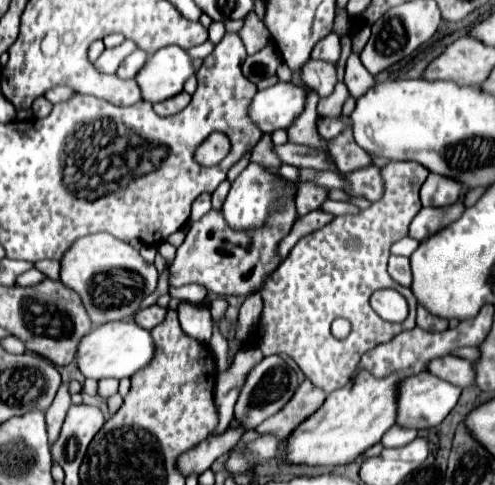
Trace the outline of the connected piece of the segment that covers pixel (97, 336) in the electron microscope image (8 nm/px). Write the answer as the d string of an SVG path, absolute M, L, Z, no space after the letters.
M105 323L101 327L95 327L89 335L85 335L77 347L77 365L85 377L91 377L95 381L113 377L123 379L131 377L139 369L147 367L149 361L155 357L155 343L151 339L151 333L147 329L141 329L137 323Z

